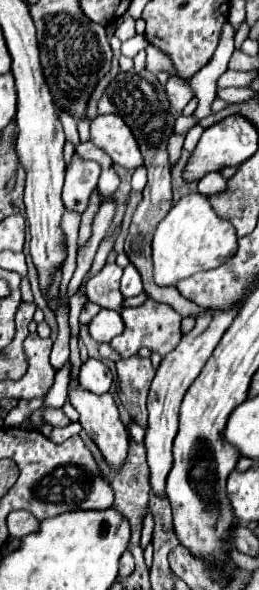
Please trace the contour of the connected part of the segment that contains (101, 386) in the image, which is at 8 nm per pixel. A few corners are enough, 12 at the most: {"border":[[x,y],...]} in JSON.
{"border":[[95,358],[81,364],[79,384],[105,394],[113,382],[109,368]]}

